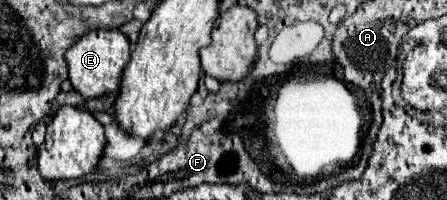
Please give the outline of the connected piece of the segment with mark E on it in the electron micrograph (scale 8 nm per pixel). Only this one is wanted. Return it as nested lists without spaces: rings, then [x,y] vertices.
[[[118,29],[88,31],[66,53],[70,83],[84,99],[96,99],[102,95],[118,93],[120,77],[128,59],[130,59],[130,41]]]

